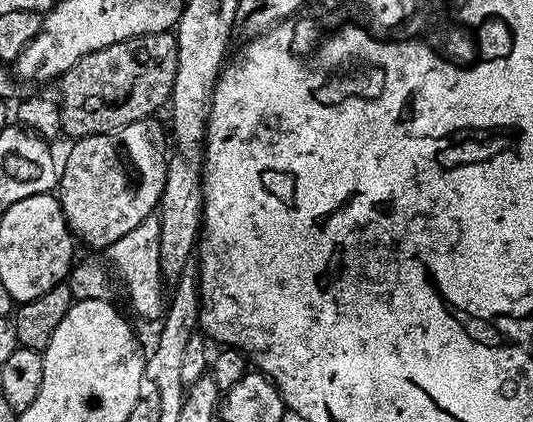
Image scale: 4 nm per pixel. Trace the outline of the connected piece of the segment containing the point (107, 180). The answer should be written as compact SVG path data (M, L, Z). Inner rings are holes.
M157 119L137 120L123 128L117 128L113 134L96 134L95 136L79 136L73 141L66 161L61 161L60 175L56 180L56 195L66 225L79 241L82 240L90 248L109 250L111 246L128 230L136 230L140 222L155 215L158 199L162 196L166 181L167 149L162 149L158 139L162 136L162 128Z

